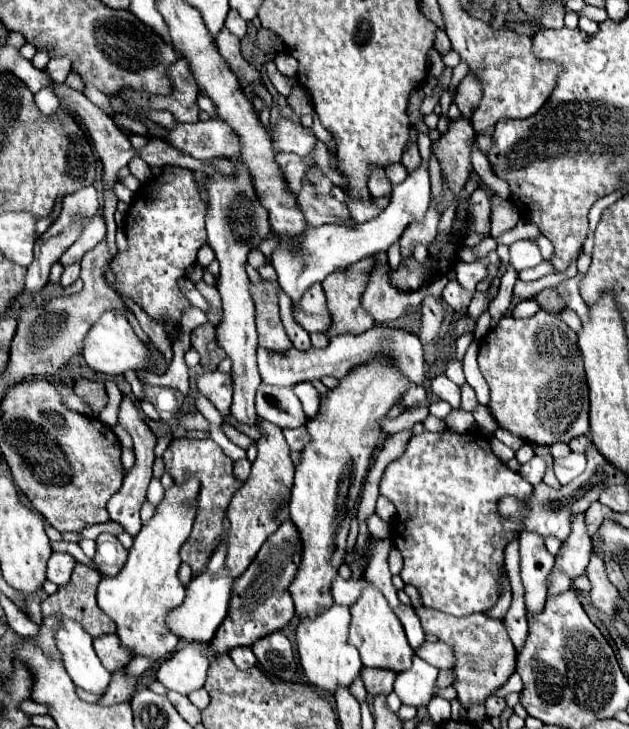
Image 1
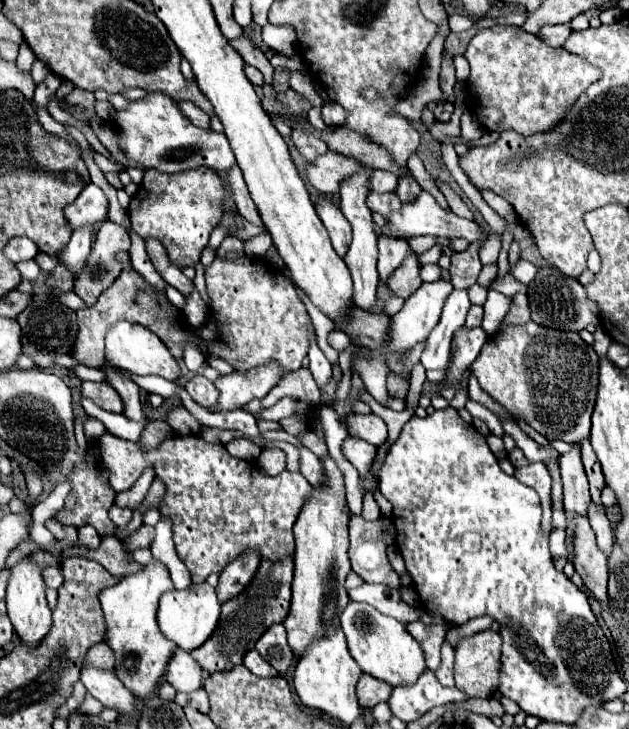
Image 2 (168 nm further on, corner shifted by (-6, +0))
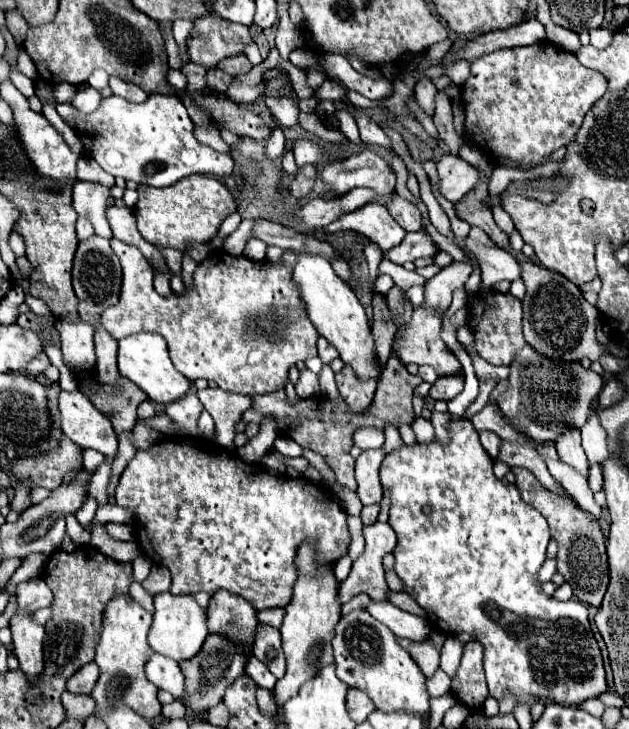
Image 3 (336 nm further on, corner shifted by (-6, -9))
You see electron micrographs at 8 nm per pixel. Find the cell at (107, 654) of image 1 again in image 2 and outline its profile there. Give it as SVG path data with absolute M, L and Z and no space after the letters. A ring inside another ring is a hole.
M99 643L99 645L93 645L85 657L87 663L95 665L95 667L101 667L101 669L115 669L115 655L111 653L111 647L107 643Z

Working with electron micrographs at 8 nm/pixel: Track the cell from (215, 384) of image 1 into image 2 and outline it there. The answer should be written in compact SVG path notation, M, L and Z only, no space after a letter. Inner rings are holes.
M195 375L187 385L185 385L187 393L199 403L202 407L210 408L214 406L219 397L219 389L215 387L213 381L209 381L203 375Z

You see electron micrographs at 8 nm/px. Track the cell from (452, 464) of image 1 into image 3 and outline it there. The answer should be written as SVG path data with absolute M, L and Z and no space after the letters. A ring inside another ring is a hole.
M465 418L453 420L449 430L451 430L451 444L443 446L443 444L433 440L431 444L403 446L403 448L387 454L383 464L381 464L381 484L383 484L383 488L391 490L389 524L397 534L397 546L393 550L393 556L395 556L393 570L397 572L397 576L403 582L403 592L407 592L421 608L427 610L427 614L431 614L431 618L433 618L431 624L435 628L441 628L445 634L467 632L475 640L479 640L479 644L485 650L483 666L485 666L485 674L487 674L489 696L501 698L505 690L511 690L515 694L515 698L525 702L527 706L533 706L537 702L537 698L549 698L549 700L553 700L553 702L557 702L561 706L577 706L579 702L583 702L587 698L597 698L599 694L607 692L607 682L605 682L601 652L599 652L597 640L593 638L585 604L581 604L577 600L559 602L559 600L555 600L551 596L541 594L541 584L537 580L537 572L539 572L541 564L545 562L545 550L547 550L547 544L549 544L549 538L551 538L545 518L535 508L531 508L529 504L525 504L521 500L519 490L515 486L505 486L501 480L495 478L495 474L493 474L493 458L483 450L481 442L479 442L479 436L477 436L477 430L473 428L473 424L469 420L465 420ZM425 504L429 504L433 508L431 514L423 514L421 508Z

